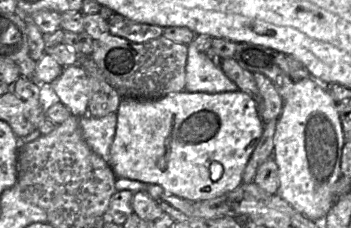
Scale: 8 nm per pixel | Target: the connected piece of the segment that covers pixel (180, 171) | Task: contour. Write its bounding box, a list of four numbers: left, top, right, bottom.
[109,90,263,202]

